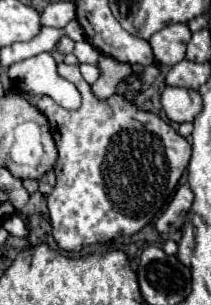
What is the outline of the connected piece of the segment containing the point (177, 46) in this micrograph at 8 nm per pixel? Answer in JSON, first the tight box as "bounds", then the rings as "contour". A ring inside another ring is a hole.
{"bounds":[148,24,192,66],"contour":[[[170,24],[170,26],[162,28],[160,32],[152,34],[152,38],[148,42],[152,46],[156,62],[166,64],[166,66],[174,66],[180,60],[184,60],[186,44],[188,44],[190,36],[192,34],[186,24]]]}

